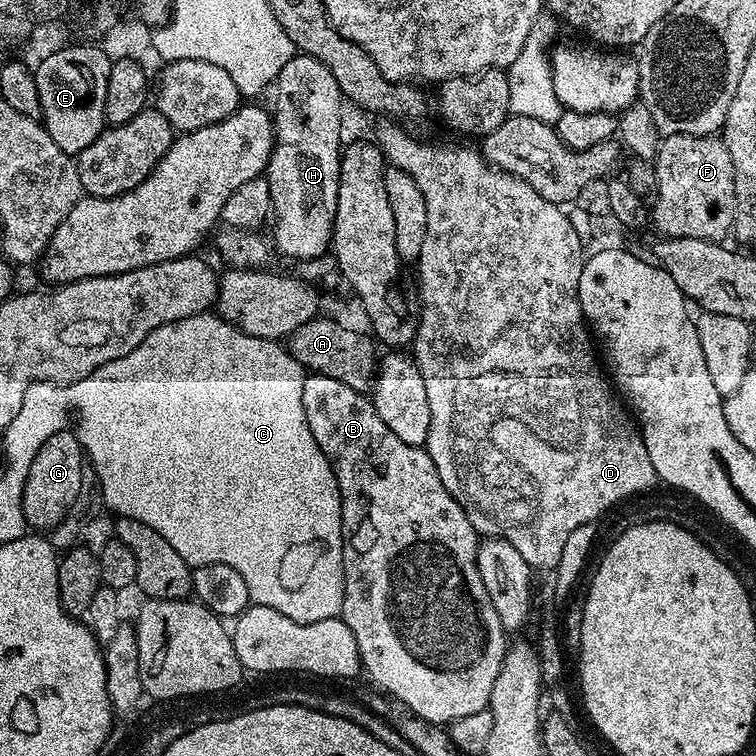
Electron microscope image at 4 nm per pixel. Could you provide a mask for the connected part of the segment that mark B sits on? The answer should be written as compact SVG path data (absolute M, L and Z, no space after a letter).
M308 374L302 386L302 410L306 410L306 422L310 426L310 434L318 442L322 454L332 463L334 474L338 478L340 505L342 506L342 566L344 567L344 597L340 607L340 616L350 626L354 638L358 642L360 662L363 671L373 680L377 689L383 690L388 696L404 703L415 716L430 725L447 726L452 721L462 718L465 714L474 714L488 707L490 690L494 690L494 678L498 678L498 670L502 670L502 658L506 651L506 633L502 622L498 622L498 610L490 603L490 594L486 594L486 586L482 586L482 574L478 574L476 561L476 545L478 533L466 518L462 506L442 486L442 478L438 478L438 470L423 448L410 446L402 442L391 432L390 426L378 418L376 407L365 393L350 390L342 382L334 378Z

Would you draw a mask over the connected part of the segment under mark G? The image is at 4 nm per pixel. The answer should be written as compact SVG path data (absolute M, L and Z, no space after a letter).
M65 430L50 434L42 450L38 450L34 462L30 462L28 477L18 496L29 529L53 530L59 526L70 510L71 503L78 497L85 473L86 457L75 431Z

